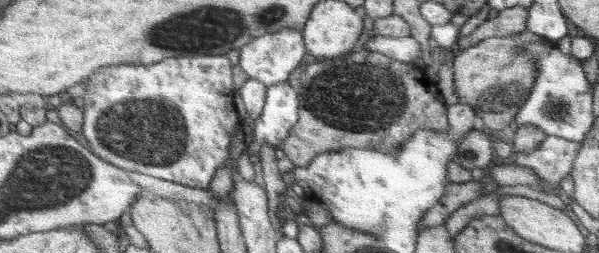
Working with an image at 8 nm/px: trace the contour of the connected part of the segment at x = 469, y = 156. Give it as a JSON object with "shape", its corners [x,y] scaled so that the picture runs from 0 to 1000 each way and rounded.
{"shape":[[[785,518],[785,530],[780,530],[771,549],[761,625],[756,625],[756,636],[785,676],[791,672],[791,664],[815,664],[828,640],[823,609],[821,553],[823,545],[816,545],[805,518]]]}

